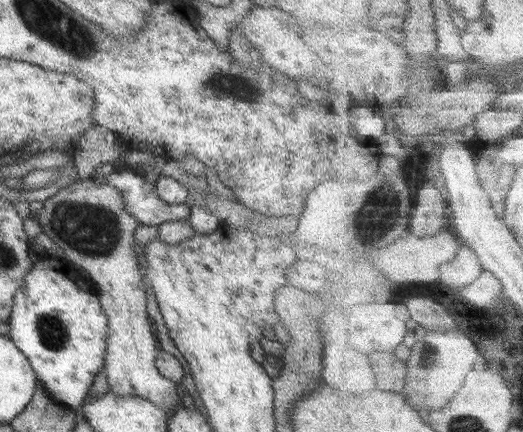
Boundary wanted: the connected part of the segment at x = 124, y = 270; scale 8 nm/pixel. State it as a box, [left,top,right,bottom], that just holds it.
[36,178,179,410]

